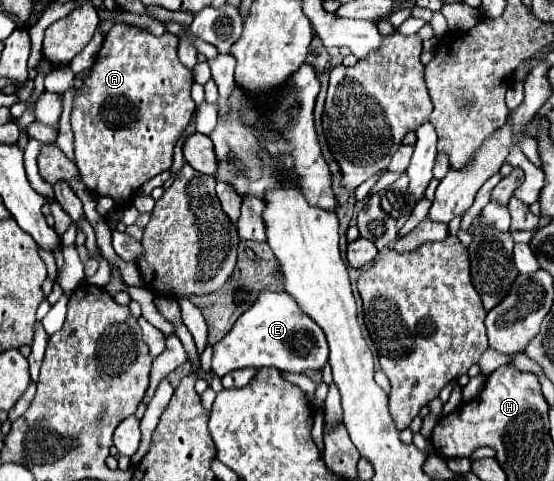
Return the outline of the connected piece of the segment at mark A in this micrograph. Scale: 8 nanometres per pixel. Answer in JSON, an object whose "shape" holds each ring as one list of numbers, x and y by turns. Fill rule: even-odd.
{"shape":[[115,22,105,36,91,72,83,78,83,86,73,94,71,128,75,134,75,162,81,180,95,194,115,198,117,206,129,202,149,178,171,168,173,150,195,112,195,102,189,94,193,74,179,62,177,44,179,38,171,32,153,36,139,26]]}

